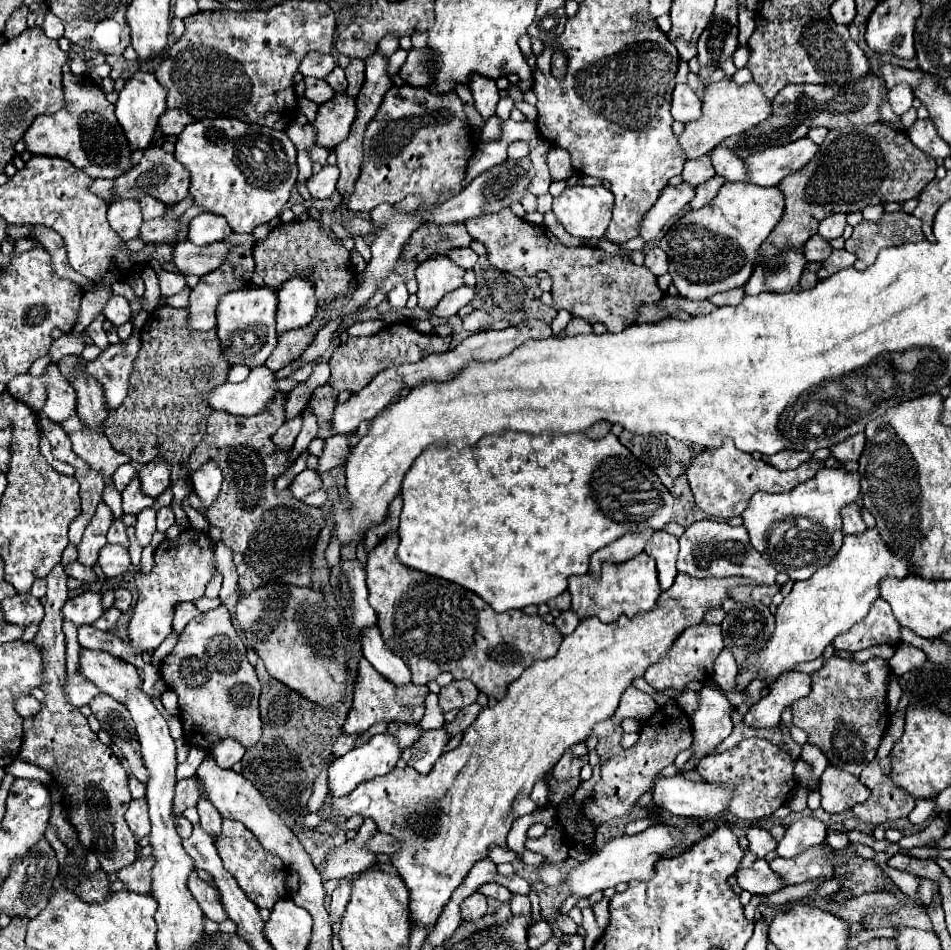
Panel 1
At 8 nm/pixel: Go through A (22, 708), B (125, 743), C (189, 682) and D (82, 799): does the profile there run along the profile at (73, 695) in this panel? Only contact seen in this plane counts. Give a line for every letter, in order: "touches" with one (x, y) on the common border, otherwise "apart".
A: apart
B: touches (94, 697)
C: apart
D: touches (65, 696)

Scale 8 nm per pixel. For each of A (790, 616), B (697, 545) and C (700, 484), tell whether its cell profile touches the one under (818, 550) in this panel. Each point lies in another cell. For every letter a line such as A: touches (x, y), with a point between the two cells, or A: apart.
A: touches (824, 565)
B: touches (757, 550)
C: touches (778, 491)

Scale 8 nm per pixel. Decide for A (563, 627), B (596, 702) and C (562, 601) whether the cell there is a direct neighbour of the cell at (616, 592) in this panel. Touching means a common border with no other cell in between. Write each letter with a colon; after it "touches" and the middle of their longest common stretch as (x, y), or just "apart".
A: touches (575, 613)
B: touches (622, 614)
C: touches (570, 599)

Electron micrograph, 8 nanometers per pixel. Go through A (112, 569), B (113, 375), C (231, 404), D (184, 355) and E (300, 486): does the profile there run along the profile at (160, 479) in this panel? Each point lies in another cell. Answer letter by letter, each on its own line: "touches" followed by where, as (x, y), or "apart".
A: apart
B: apart
C: apart
D: touches (165, 461)
E: apart

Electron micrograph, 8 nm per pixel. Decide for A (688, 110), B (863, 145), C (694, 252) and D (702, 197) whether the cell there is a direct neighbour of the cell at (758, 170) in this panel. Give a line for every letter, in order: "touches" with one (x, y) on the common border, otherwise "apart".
A: apart
B: touches (800, 167)
C: touches (760, 185)
D: apart

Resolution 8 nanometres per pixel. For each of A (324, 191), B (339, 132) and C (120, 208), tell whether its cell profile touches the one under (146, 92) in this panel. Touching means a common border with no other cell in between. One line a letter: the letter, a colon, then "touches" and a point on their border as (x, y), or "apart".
A: apart
B: apart
C: apart

